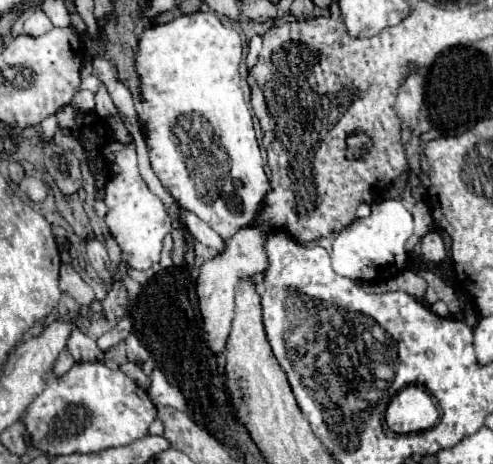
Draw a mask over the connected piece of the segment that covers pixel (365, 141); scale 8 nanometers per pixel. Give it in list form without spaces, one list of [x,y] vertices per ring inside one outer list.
[[[355,133],[355,135],[347,137],[347,145],[349,145],[349,157],[355,159],[355,157],[361,155],[361,151],[371,147],[371,139],[367,135],[363,135],[363,133]]]

